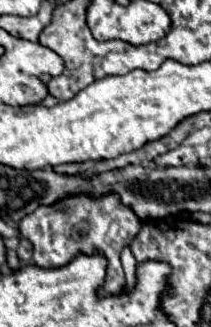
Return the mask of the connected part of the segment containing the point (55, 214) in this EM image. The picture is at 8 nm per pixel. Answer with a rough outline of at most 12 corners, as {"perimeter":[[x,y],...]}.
{"perimeter":[[115,192],[71,194],[19,222],[39,268],[101,254],[99,298],[125,286],[141,228]]}

